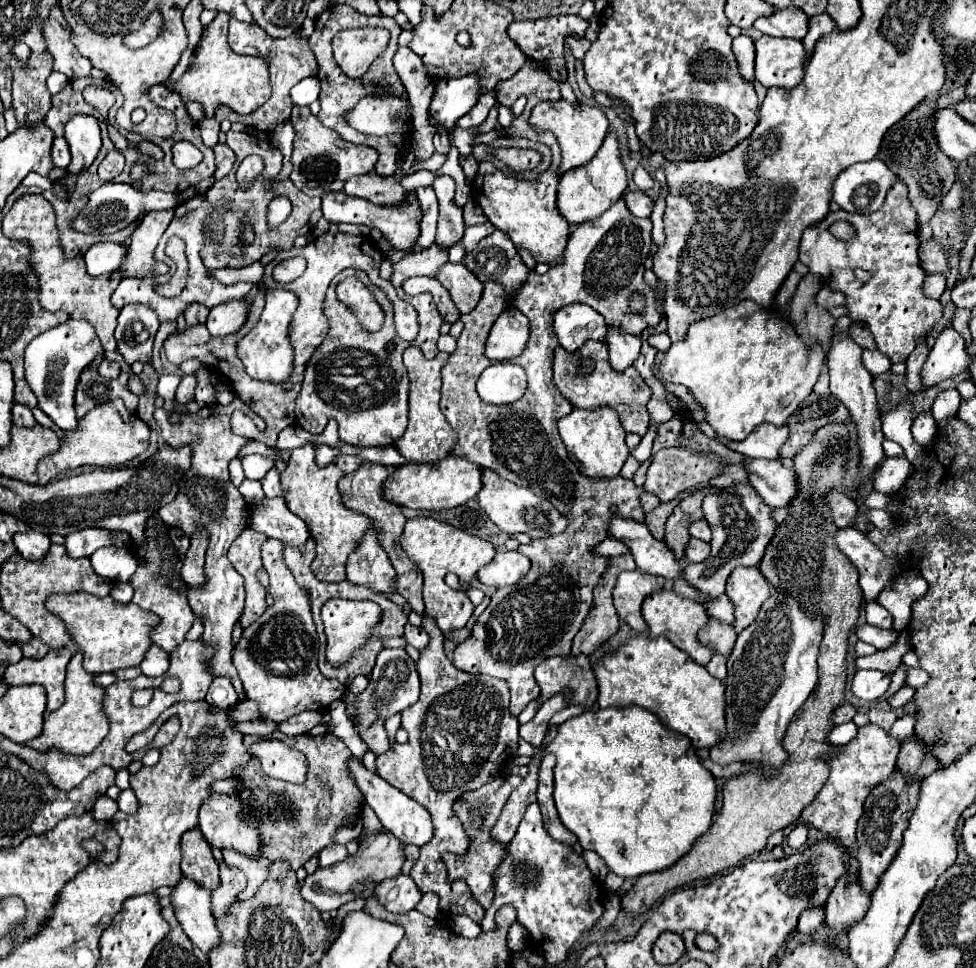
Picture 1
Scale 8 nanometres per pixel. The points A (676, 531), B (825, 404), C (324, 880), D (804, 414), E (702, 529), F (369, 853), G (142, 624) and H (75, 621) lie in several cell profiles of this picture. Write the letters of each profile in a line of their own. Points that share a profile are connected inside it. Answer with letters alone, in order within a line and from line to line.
A
B D
C F
E
G H

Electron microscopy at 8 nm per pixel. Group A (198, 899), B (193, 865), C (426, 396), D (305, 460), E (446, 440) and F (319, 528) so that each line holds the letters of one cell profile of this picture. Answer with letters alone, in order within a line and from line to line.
A
B
C E
D F

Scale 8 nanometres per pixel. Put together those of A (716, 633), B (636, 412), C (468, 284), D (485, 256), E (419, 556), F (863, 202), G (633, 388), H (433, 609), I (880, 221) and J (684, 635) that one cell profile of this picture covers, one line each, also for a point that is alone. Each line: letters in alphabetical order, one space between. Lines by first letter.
A
B G
C
D
E H
F
I
J

